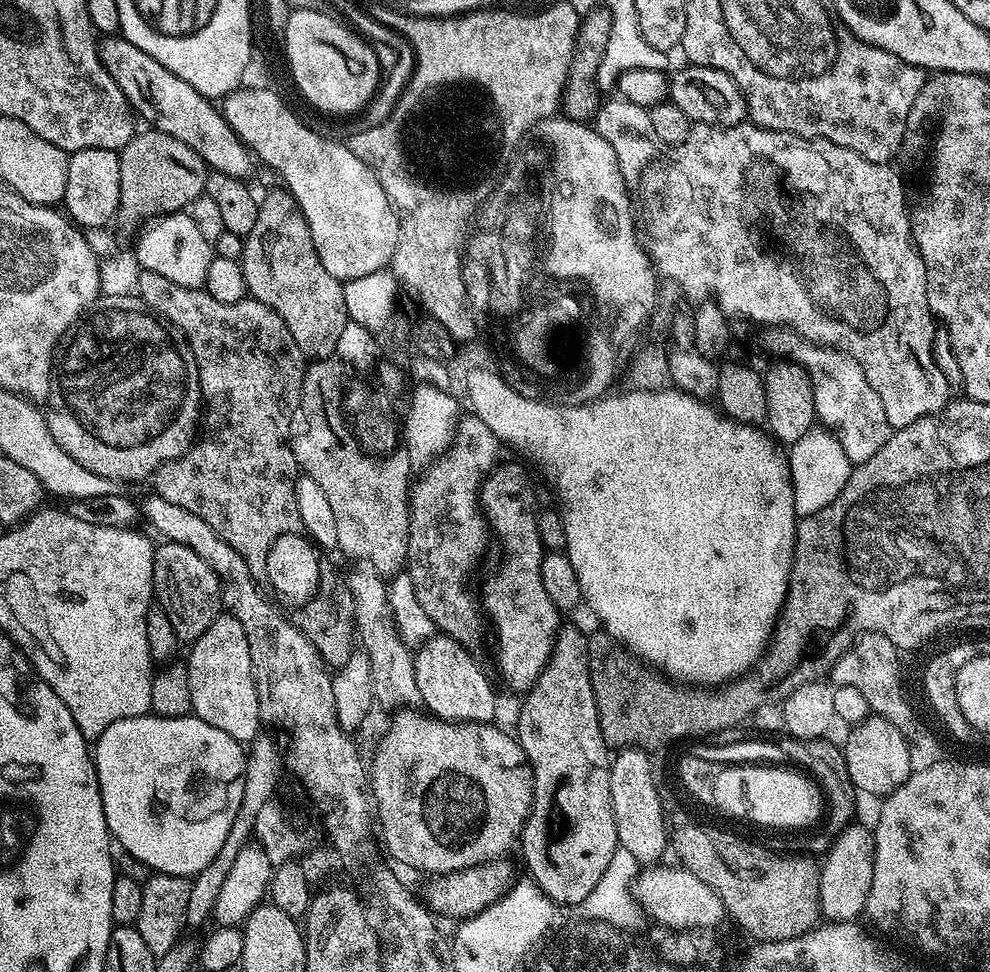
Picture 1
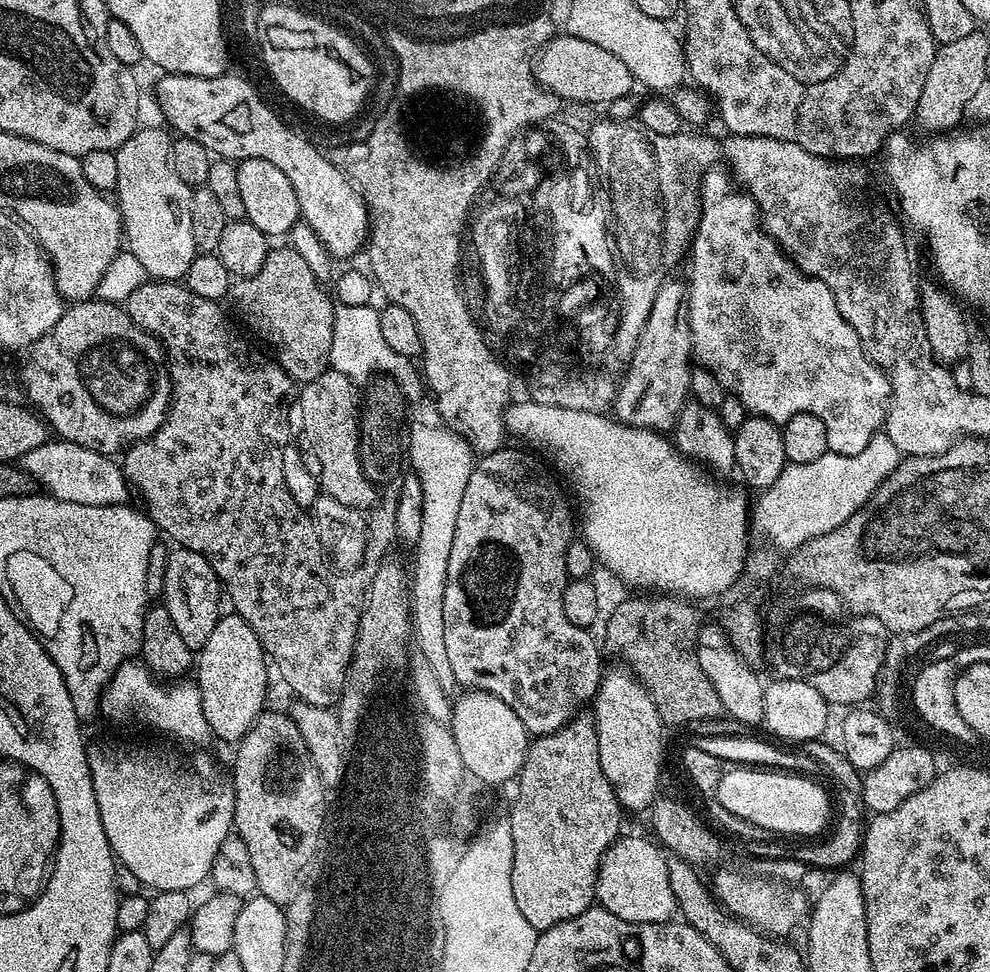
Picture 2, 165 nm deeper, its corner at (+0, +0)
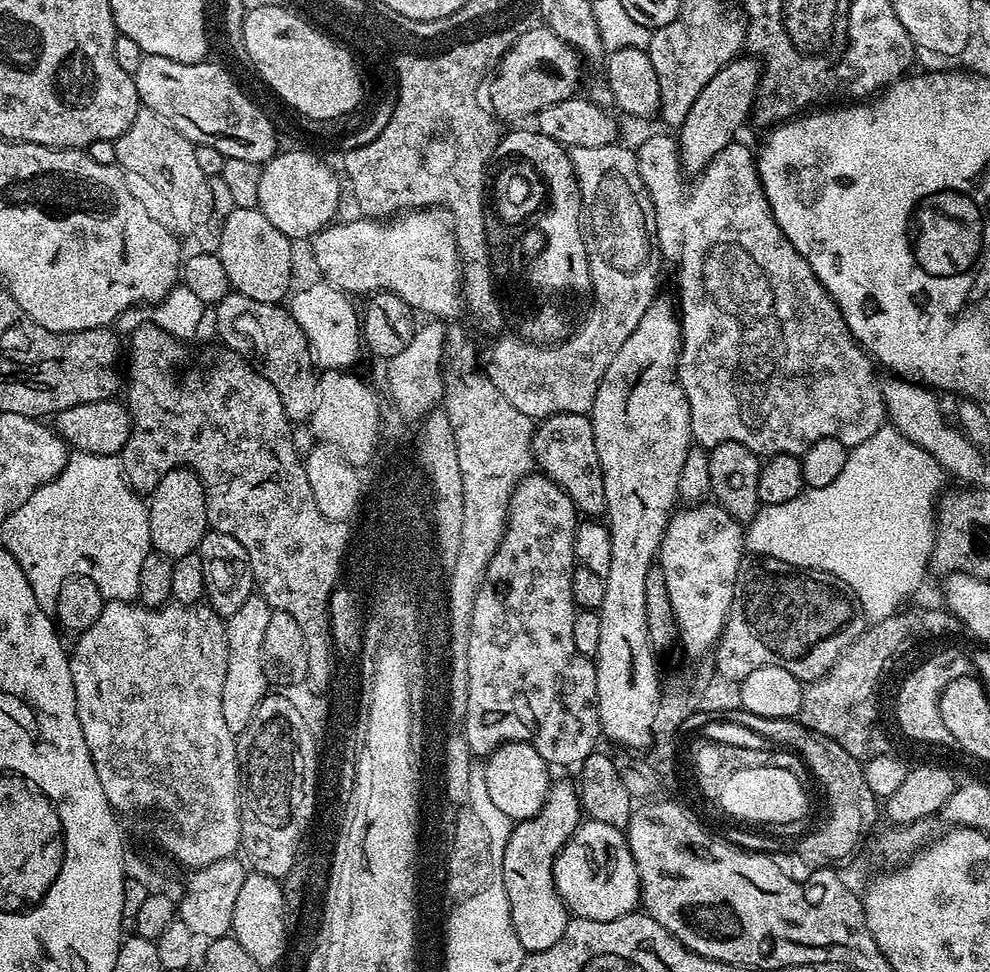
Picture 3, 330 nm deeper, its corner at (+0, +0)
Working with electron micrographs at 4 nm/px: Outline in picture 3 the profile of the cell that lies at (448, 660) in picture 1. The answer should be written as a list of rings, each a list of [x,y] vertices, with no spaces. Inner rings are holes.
[[[502,744],[487,757],[482,779],[489,791],[490,801],[509,821],[519,822],[537,816],[548,796],[550,765],[529,744]]]

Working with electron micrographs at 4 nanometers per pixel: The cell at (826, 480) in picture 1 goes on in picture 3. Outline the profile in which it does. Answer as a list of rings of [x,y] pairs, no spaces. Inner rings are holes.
[[[891,426],[879,428],[870,438],[866,438],[866,442],[855,445],[849,451],[846,458],[846,466],[842,466],[842,474],[838,474],[838,478],[834,478],[834,482],[830,482],[830,486],[822,486],[821,488],[808,488],[800,493],[790,502],[782,502],[781,504],[769,504],[761,507],[756,515],[752,517],[746,528],[746,548],[749,553],[755,554],[760,558],[771,558],[781,560],[787,564],[794,565],[795,568],[803,568],[805,570],[815,570],[821,574],[835,576],[836,579],[846,584],[849,590],[856,595],[856,599],[860,602],[860,608],[864,611],[865,617],[869,621],[890,618],[905,607],[904,600],[908,600],[920,588],[920,583],[924,580],[928,568],[930,572],[930,561],[932,559],[932,550],[936,547],[936,525],[938,523],[938,501],[942,493],[945,491],[944,479],[946,473],[944,468],[938,461],[931,456],[922,446],[918,446],[910,438],[906,438],[898,429]]]

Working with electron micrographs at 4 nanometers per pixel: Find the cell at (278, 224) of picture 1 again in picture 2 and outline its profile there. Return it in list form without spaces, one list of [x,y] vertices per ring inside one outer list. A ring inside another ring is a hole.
[[[291,246],[273,247],[261,269],[233,283],[230,300],[240,307],[242,315],[256,332],[268,336],[276,347],[274,359],[294,382],[310,383],[329,371],[334,300],[324,293],[325,285],[310,270],[306,259]]]

